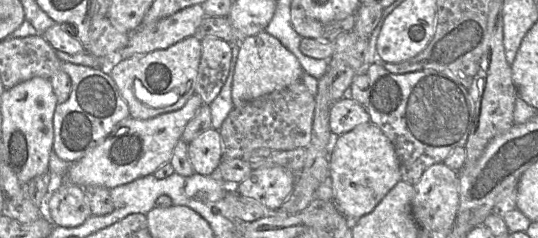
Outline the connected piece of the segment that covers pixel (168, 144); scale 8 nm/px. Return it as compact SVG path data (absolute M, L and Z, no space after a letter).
M194 94L178 110L149 119L128 117L121 120L101 143L84 157L70 164L65 182L81 187L97 185L112 189L154 174L159 167L171 161L174 148L182 139L186 125L203 104L200 95Z

